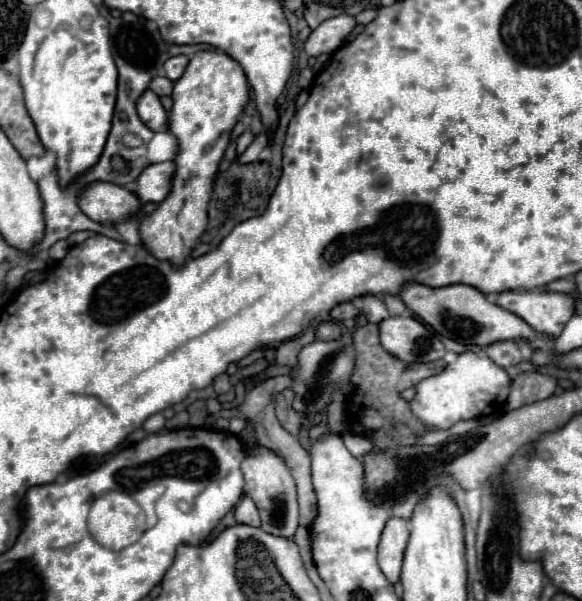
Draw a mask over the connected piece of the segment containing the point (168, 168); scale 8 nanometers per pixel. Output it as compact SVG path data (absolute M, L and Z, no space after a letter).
M175 162L151 164L137 178L137 196L143 202L163 202L171 192L171 174L175 174Z

